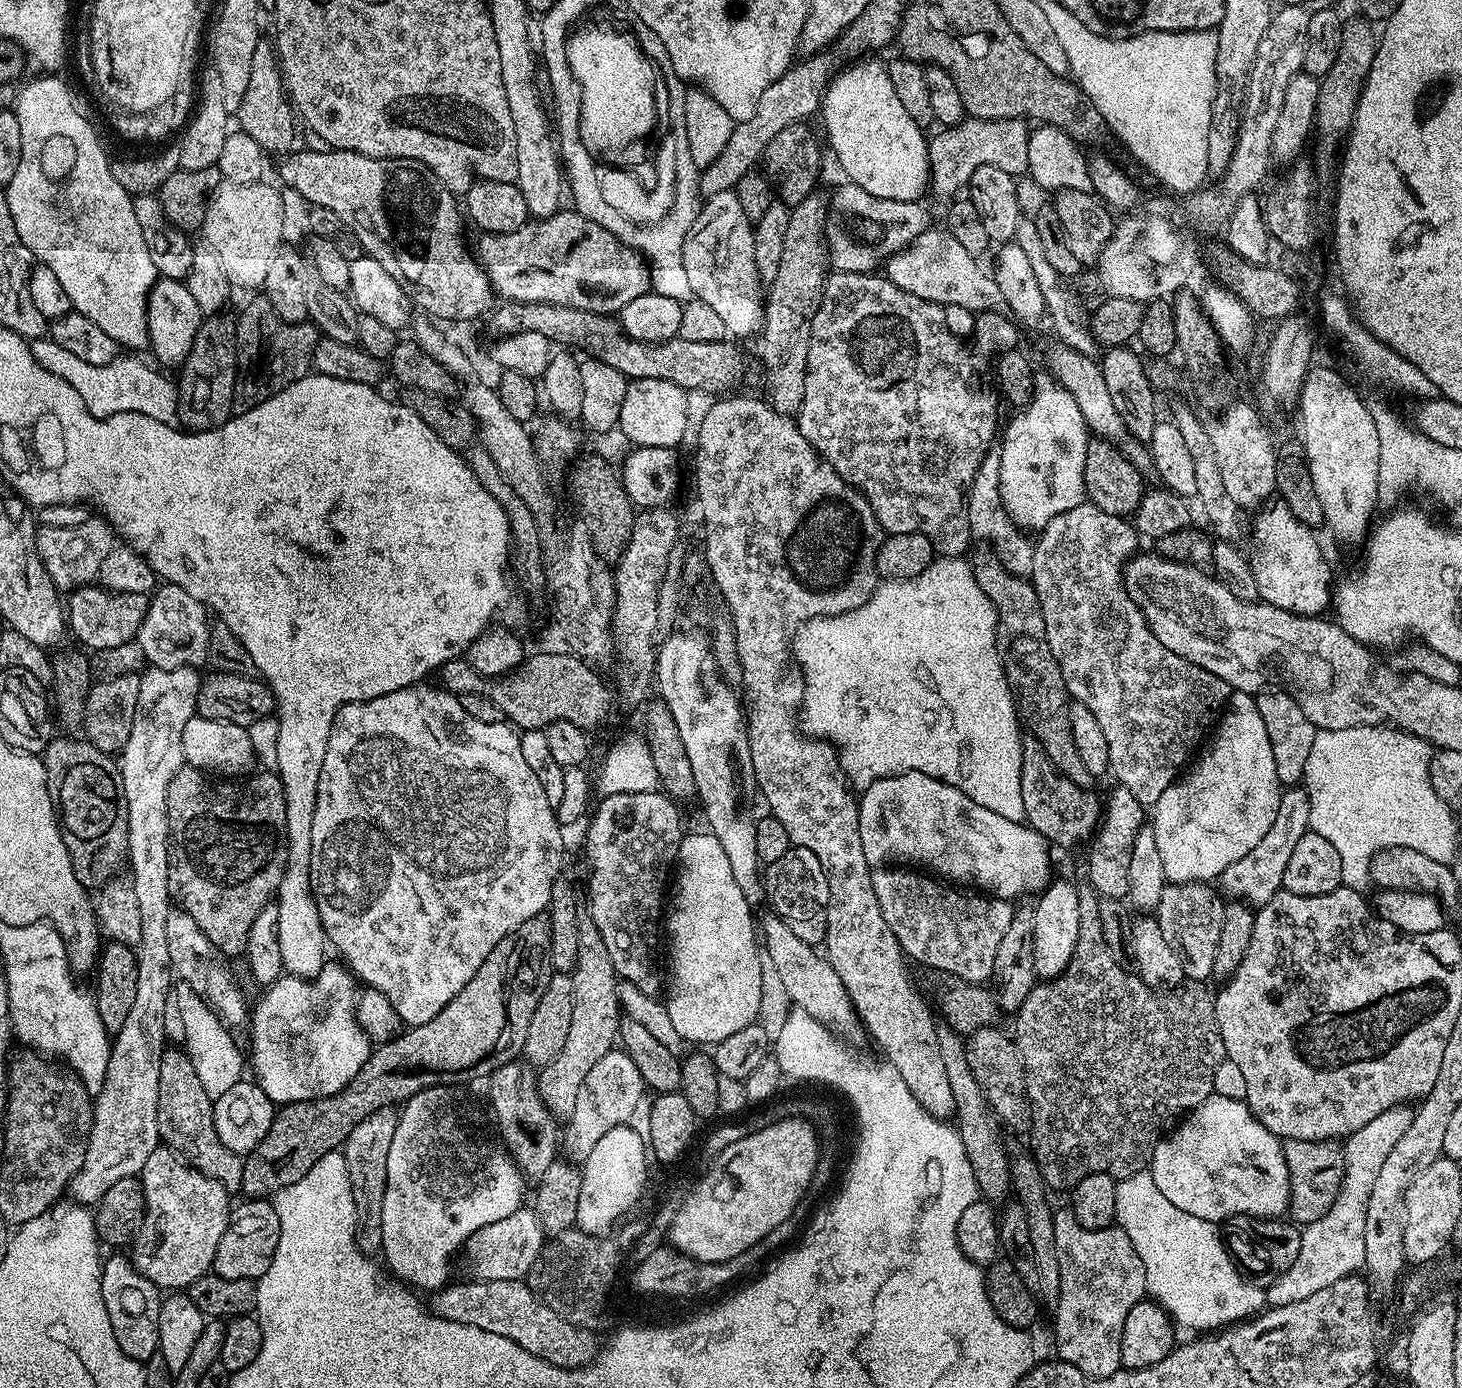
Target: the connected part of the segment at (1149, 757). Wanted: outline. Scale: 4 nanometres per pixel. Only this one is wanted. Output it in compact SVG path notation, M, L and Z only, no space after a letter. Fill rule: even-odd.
M1085 502L1055 516L1039 536L1030 579L1036 587L1042 618L1046 618L1046 638L1062 670L1068 695L1085 704L1098 718L1098 726L1106 734L1106 746L1110 746L1108 767L1111 775L1116 775L1115 783L1130 790L1140 804L1155 806L1162 798L1162 790L1176 783L1180 767L1193 759L1192 751L1223 713L1230 695L1228 684L1202 670L1202 666L1178 658L1174 650L1166 650L1148 628L1140 607L1128 597L1122 569L1137 555L1138 533L1125 517L1106 514L1106 510Z

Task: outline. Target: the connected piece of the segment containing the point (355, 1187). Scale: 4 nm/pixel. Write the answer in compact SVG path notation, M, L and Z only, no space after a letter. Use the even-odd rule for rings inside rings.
M395 1107L379 1108L371 1112L344 1140L342 1151L346 1170L350 1174L350 1194L354 1194L356 1211L356 1244L365 1254L380 1252L382 1242L382 1198L386 1198L386 1161L390 1155L390 1142L400 1117Z

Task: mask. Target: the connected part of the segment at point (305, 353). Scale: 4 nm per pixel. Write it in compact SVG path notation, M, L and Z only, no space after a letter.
M256 294L253 296L256 297L241 310L240 316L237 315L235 317L236 389L234 390L234 398L232 399L233 413L250 410L254 406L266 402L266 398L270 398L274 394L286 390L286 386L290 386L294 382L301 380L303 376L309 375L313 371L312 355L322 339L315 324L311 322L301 322L299 324L286 322L282 318L278 318L274 306L270 306L270 302L264 295Z

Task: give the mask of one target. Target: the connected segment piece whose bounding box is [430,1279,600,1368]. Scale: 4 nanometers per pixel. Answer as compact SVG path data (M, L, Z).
M523 1279L469 1280L450 1282L431 1295L430 1310L433 1315L463 1325L477 1326L492 1334L501 1334L535 1356L559 1368L583 1368L599 1355L598 1342L593 1329L580 1327L562 1318L529 1287Z

